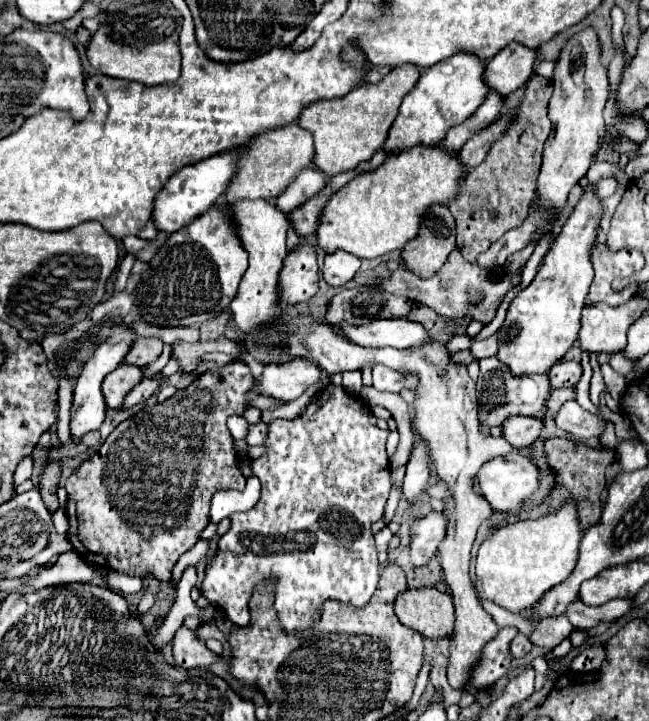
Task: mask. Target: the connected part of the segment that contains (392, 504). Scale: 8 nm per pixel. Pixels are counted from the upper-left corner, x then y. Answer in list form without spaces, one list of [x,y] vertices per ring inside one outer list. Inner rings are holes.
[[[392,482],[390,495],[384,510],[384,518],[387,523],[390,523],[392,521],[401,496],[402,496],[402,484]]]

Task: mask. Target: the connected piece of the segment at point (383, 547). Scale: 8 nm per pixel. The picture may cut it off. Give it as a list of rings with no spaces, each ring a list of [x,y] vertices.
[[[388,524],[374,535],[375,546],[379,553],[388,551],[388,545],[392,537],[393,537],[393,533],[389,529]]]

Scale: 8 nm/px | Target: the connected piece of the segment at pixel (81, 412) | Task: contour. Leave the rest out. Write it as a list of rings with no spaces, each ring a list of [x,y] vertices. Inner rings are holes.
[[[113,328],[113,332],[109,332],[107,338],[109,340],[99,344],[95,348],[93,356],[85,362],[85,366],[77,378],[77,384],[75,384],[75,398],[73,398],[73,406],[71,406],[71,432],[75,438],[81,438],[89,430],[97,430],[103,424],[105,400],[101,396],[101,380],[113,368],[117,368],[121,364],[121,356],[125,356],[125,352],[129,350],[129,344],[137,338],[137,334],[133,330],[127,330],[127,328]]]

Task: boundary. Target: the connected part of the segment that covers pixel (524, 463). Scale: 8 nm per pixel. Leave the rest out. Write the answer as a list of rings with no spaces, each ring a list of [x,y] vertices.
[[[509,452],[505,456],[497,456],[489,462],[485,462],[477,472],[477,488],[479,494],[489,502],[493,512],[509,512],[515,508],[521,508],[521,502],[527,500],[535,490],[539,482],[539,472],[531,464],[531,460],[519,452]]]

